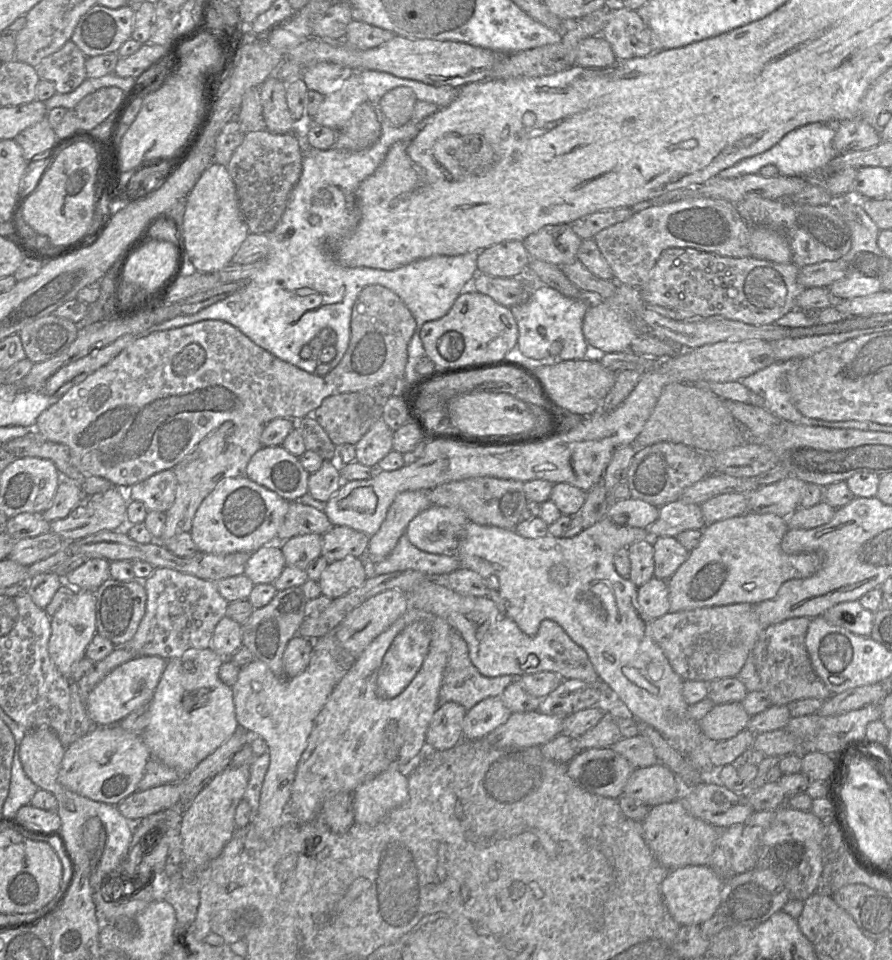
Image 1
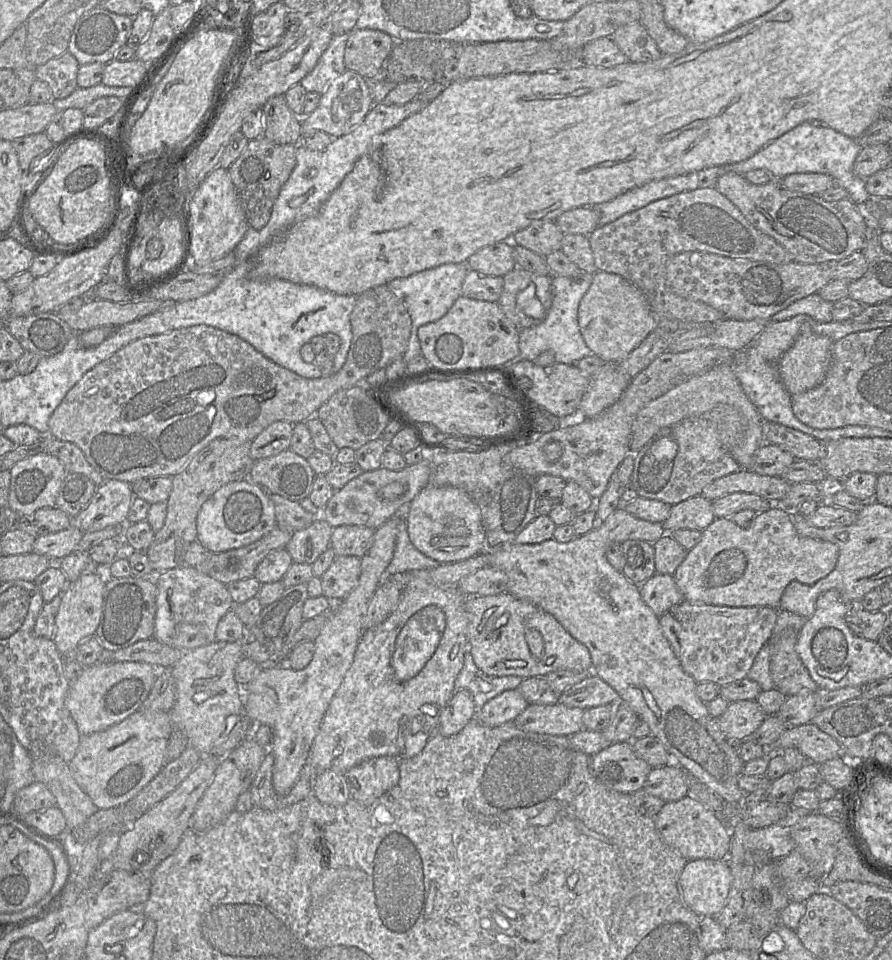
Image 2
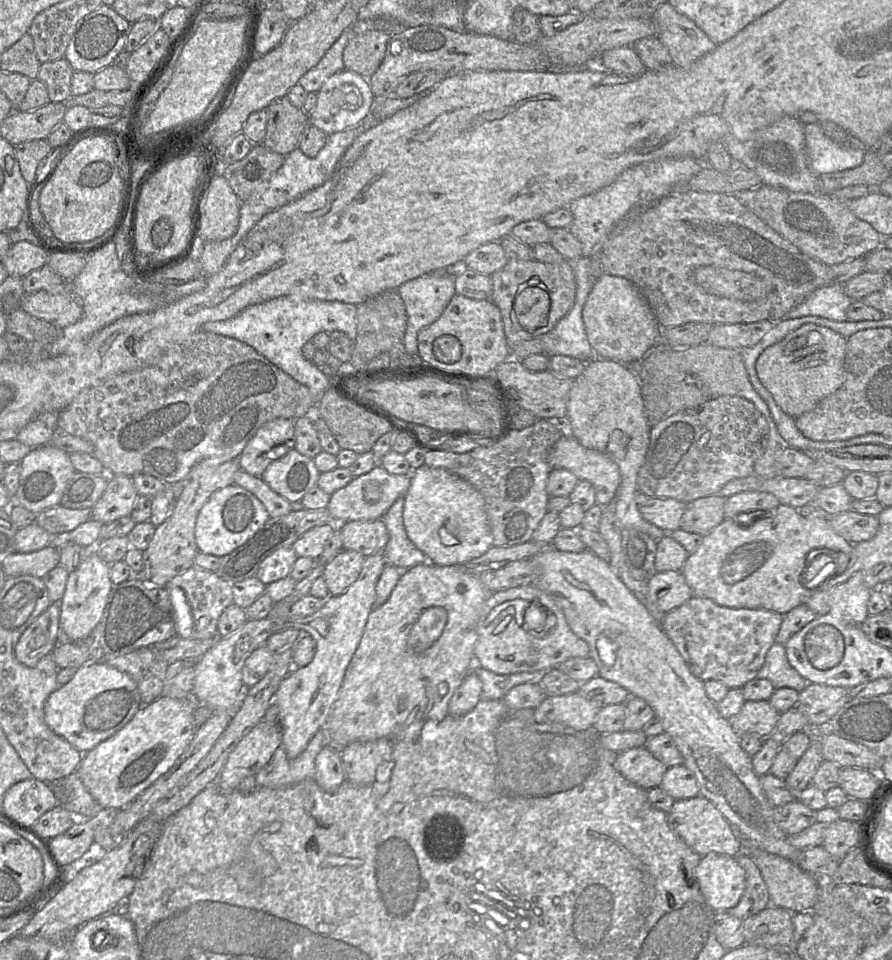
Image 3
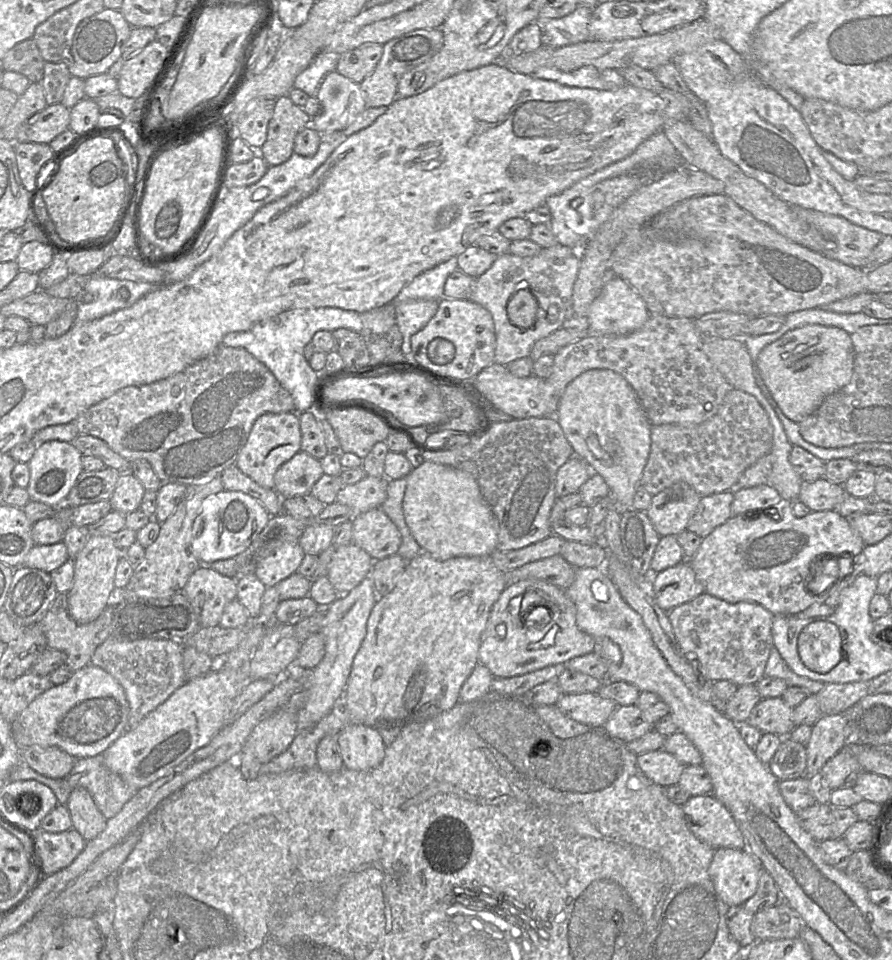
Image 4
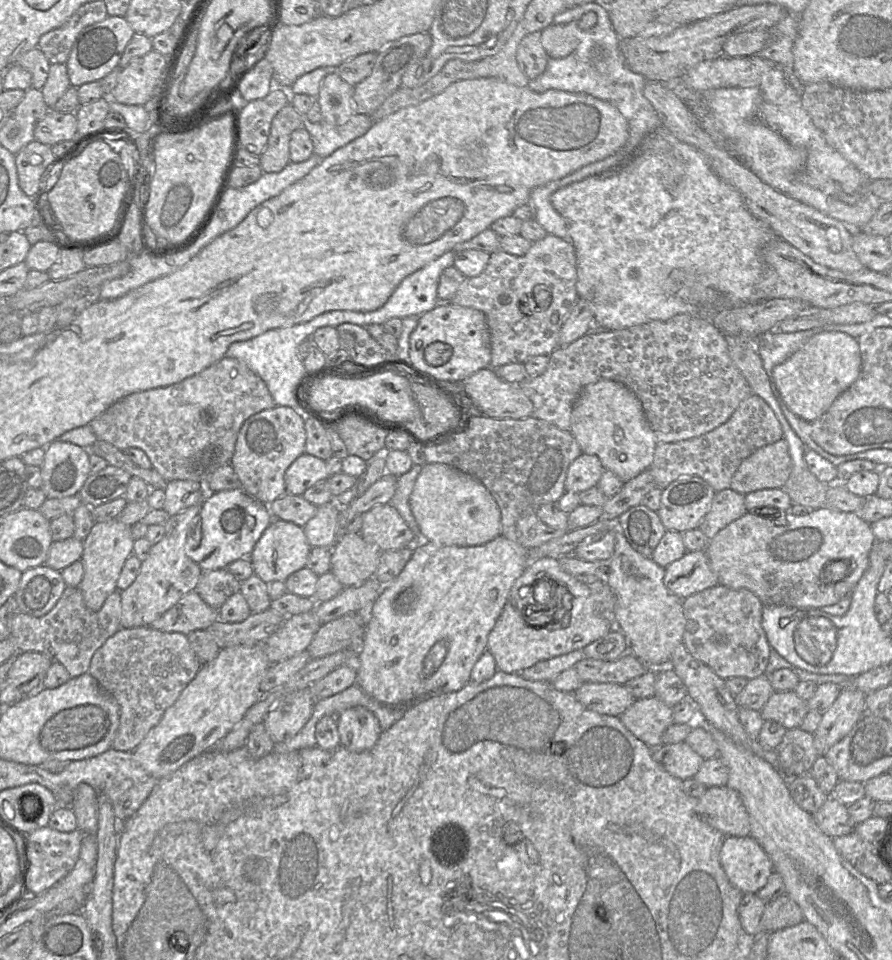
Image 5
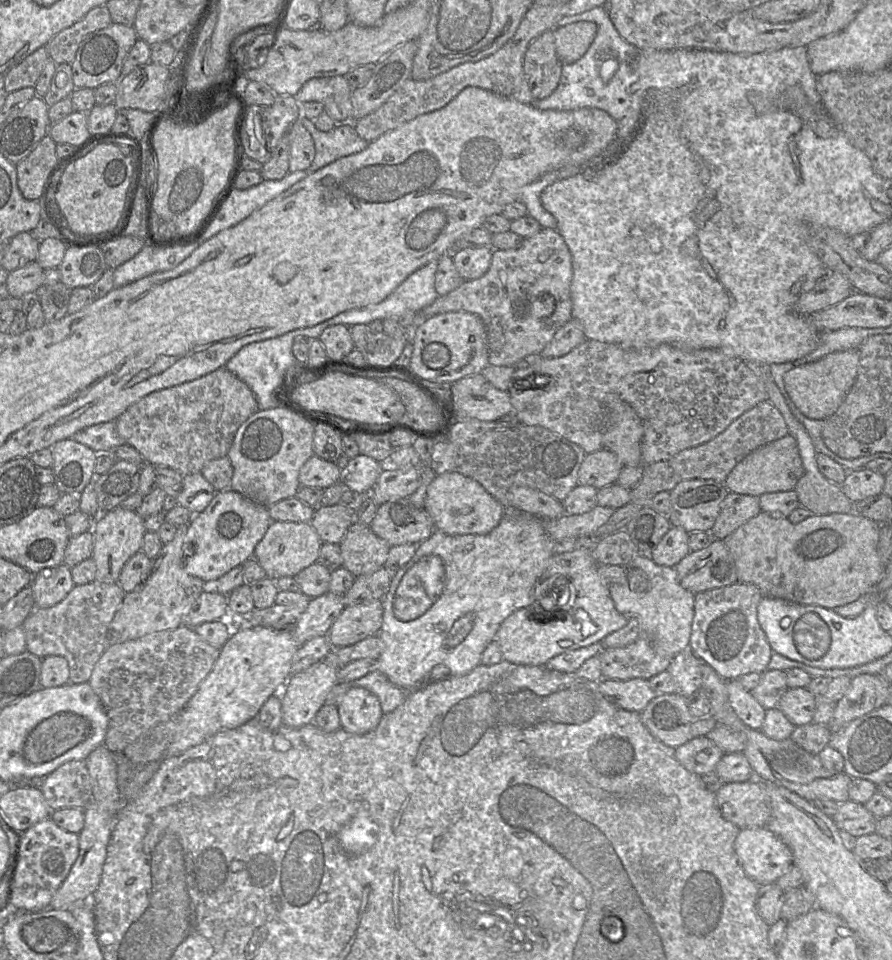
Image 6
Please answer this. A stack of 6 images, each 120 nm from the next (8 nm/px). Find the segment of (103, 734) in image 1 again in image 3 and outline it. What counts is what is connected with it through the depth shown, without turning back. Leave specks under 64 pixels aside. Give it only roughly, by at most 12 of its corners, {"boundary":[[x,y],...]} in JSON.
{"boundary":[[192,694],[160,696],[75,771],[106,812],[172,767],[196,733]]}

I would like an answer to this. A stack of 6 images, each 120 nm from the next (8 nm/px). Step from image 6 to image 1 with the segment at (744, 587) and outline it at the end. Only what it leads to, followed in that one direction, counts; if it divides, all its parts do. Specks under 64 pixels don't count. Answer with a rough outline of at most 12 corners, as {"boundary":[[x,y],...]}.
{"boundary":[[756,605],[668,612],[651,636],[685,681],[735,677]]}

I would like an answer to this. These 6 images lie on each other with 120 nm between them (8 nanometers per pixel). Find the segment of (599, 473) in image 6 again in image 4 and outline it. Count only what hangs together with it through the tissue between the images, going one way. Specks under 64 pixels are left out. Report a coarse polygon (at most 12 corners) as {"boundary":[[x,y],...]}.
{"boundary":[[572,456],[557,471],[557,497],[577,492],[593,475]]}

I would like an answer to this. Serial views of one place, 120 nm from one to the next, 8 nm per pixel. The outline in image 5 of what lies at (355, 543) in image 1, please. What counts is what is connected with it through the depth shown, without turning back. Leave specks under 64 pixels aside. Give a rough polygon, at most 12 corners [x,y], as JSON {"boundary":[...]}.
{"boundary":[[391,504],[362,514],[360,535],[381,552],[416,543]]}

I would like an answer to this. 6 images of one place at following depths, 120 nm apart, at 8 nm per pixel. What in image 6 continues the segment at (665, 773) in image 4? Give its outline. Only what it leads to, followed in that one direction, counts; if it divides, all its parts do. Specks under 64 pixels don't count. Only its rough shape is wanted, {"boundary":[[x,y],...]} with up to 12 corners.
{"boundary":[[700,736],[674,748],[688,771],[715,771],[724,752]]}

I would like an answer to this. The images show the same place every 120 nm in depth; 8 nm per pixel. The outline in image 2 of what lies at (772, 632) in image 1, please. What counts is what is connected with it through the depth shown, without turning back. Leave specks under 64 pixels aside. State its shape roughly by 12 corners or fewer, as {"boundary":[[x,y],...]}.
{"boundary":[[797,631],[772,634],[770,673],[787,697],[819,689],[795,651]]}

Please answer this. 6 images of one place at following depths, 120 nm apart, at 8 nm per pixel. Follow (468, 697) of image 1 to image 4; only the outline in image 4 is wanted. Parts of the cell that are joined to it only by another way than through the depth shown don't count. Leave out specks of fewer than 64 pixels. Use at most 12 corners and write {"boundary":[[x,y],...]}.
{"boundary":[[559,663],[522,675],[494,677],[490,689],[522,696],[556,679]]}

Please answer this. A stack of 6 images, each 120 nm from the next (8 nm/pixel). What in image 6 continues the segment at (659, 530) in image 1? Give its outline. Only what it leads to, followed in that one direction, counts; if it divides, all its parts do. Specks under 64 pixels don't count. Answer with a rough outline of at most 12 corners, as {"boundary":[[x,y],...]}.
{"boundary":[[729,492],[710,535],[724,540],[760,512],[758,497]]}

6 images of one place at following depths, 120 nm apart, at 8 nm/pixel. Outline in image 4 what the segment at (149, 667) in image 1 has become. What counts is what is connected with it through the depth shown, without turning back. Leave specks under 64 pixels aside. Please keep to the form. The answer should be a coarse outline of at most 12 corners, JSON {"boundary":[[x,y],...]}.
{"boundary":[[92,664],[10,724],[20,748],[103,753],[126,731],[119,682]]}

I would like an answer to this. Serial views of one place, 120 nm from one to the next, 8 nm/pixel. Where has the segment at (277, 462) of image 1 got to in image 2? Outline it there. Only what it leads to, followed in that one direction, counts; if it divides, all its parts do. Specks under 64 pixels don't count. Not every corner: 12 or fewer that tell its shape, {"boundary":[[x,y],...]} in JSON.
{"boundary":[[290,448],[254,461],[249,480],[300,501],[316,477]]}

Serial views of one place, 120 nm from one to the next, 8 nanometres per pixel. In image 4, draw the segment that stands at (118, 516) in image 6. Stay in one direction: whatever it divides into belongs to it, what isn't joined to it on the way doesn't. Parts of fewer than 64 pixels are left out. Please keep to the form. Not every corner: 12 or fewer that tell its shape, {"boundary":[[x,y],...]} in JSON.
{"boundary":[[89,535],[74,560],[71,618],[94,621],[109,604],[123,552]]}

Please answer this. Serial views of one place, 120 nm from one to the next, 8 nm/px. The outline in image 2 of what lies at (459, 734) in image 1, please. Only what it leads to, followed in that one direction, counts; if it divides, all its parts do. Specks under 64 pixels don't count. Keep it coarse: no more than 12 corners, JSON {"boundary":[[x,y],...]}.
{"boundary":[[456,690],[442,710],[437,733],[452,736],[475,718],[468,690]]}

